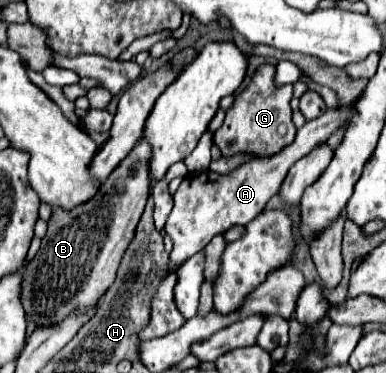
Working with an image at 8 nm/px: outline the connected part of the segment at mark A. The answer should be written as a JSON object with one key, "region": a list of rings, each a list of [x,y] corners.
{"region":[[[342,105],[336,111],[326,111],[324,115],[304,123],[304,127],[298,129],[296,133],[294,143],[284,147],[282,153],[274,157],[252,159],[248,163],[242,163],[238,169],[234,169],[228,175],[218,175],[212,171],[204,171],[200,175],[186,175],[174,195],[174,209],[164,227],[174,241],[174,247],[170,251],[170,271],[176,271],[188,257],[202,251],[212,241],[212,237],[226,233],[234,225],[248,225],[266,207],[268,199],[280,191],[280,185],[288,169],[298,159],[308,155],[316,145],[328,141],[334,129],[350,121],[352,113],[354,113],[352,105],[350,107]]]}

